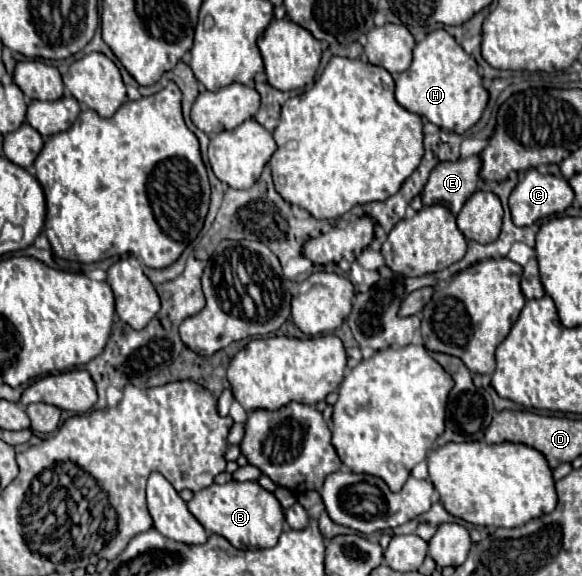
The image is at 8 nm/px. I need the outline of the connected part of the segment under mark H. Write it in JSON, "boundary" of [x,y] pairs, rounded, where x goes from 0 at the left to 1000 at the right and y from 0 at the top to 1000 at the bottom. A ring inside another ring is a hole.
{"boundary":[[[751,50],[713,78],[706,116],[679,141],[679,172],[699,193],[734,203],[758,224],[785,227],[792,234],[826,207],[840,161],[826,148],[816,102],[806,99],[768,54]]]}

